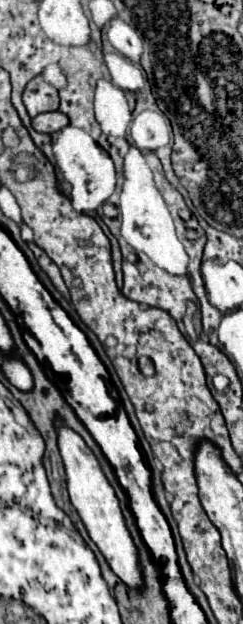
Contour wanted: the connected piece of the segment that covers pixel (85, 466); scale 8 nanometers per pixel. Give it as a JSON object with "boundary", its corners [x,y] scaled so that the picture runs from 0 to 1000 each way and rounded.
{"boundary":[[[243,679],[243,721],[251,721],[259,740],[267,740],[292,808],[317,817],[325,830],[342,833],[366,862],[399,872],[399,878],[432,891],[449,910],[481,920],[481,926],[523,942],[588,946],[597,936],[588,936],[588,920],[580,920],[580,907],[572,907],[564,875],[514,840],[514,827],[498,821],[490,798],[481,798],[465,779],[449,776],[449,769],[432,766],[432,760],[407,747],[407,737],[391,734],[374,718],[342,708],[342,702],[325,696],[292,692],[292,686],[259,686],[259,679]]]}

